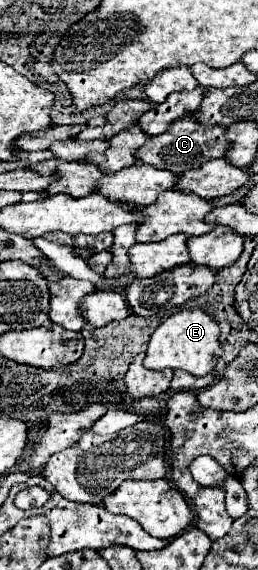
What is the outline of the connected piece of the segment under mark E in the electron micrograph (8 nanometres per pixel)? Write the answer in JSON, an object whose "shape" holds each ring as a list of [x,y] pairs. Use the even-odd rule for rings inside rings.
{"shape":[[[190,308],[184,312],[176,312],[172,316],[168,316],[152,334],[148,350],[146,350],[146,368],[150,370],[186,370],[194,376],[206,376],[214,370],[218,358],[222,356],[222,348],[220,348],[220,326],[214,320],[214,316],[210,316],[208,312],[204,312],[202,308]]]}

